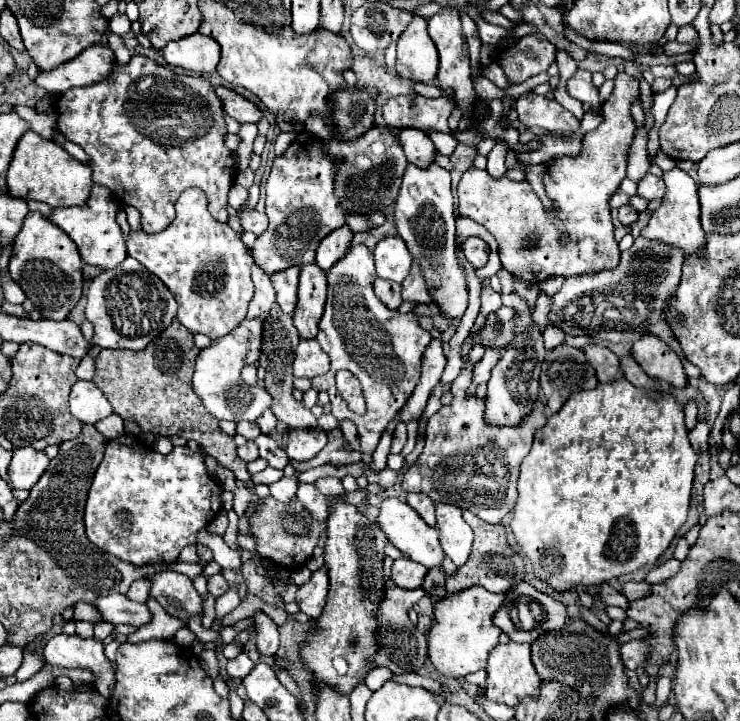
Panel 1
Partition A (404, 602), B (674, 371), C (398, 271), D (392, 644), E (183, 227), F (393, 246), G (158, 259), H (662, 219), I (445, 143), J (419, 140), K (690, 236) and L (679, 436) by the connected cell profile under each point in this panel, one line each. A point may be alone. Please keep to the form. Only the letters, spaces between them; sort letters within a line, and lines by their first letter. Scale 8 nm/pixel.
A D
B
C F
E G
H K
I
J
L

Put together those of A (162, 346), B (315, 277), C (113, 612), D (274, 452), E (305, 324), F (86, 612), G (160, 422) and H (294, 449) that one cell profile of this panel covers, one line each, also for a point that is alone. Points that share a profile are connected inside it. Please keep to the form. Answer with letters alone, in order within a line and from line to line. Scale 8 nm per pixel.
A G
B E
C
D
F
H

